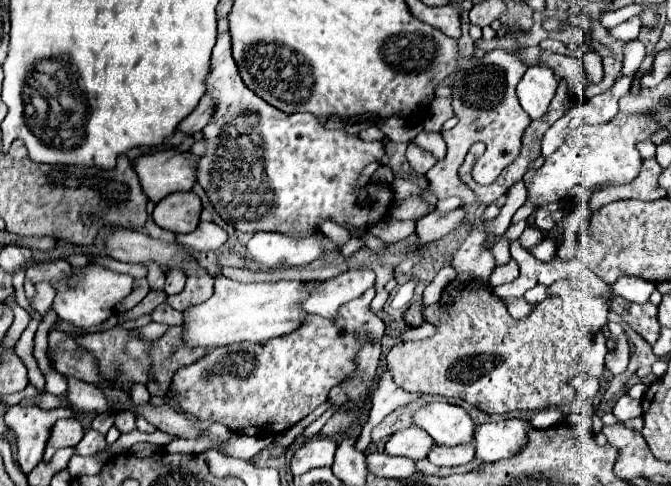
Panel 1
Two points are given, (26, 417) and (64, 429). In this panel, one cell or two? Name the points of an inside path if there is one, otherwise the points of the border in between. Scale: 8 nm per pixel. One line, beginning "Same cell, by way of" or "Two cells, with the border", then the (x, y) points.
Two cells, with the border (42, 461), (43, 454), (47, 442), (49, 441), (49, 436), (51, 435), (53, 426), (55, 426), (55, 424), (60, 419), (75, 419)

